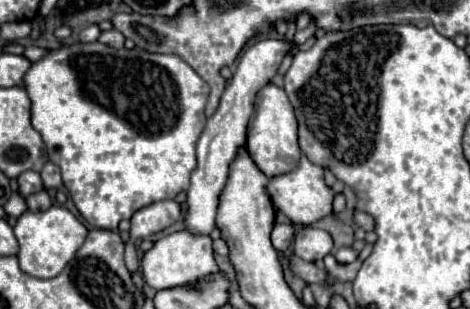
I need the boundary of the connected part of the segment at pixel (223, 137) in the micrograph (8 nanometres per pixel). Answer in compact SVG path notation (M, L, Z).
M261 39L253 43L241 57L231 83L227 85L225 93L221 95L221 103L213 117L207 119L205 131L201 133L201 139L197 143L197 169L191 175L191 187L187 191L187 215L185 215L185 229L193 235L209 235L215 227L215 211L219 203L219 193L227 181L229 173L229 161L237 155L237 149L245 145L245 129L249 123L249 117L255 109L255 95L257 89L265 87L273 75L277 73L283 57L291 49L291 41L287 39Z

